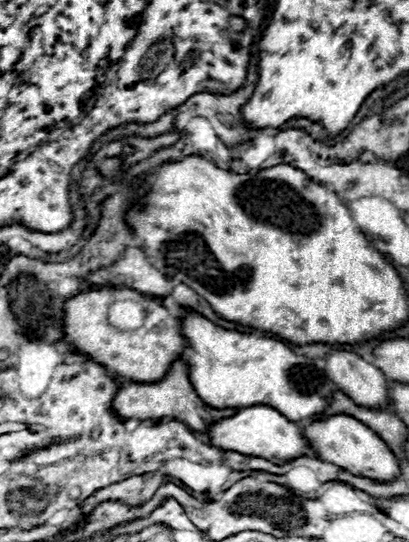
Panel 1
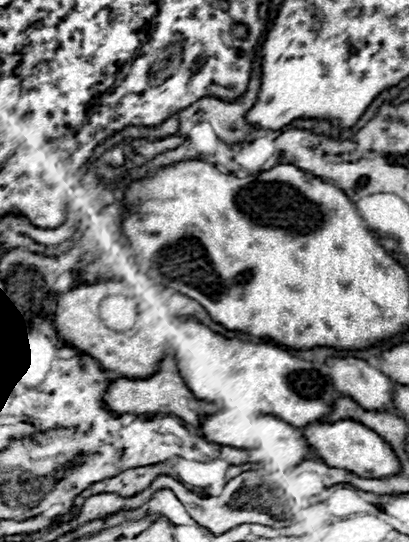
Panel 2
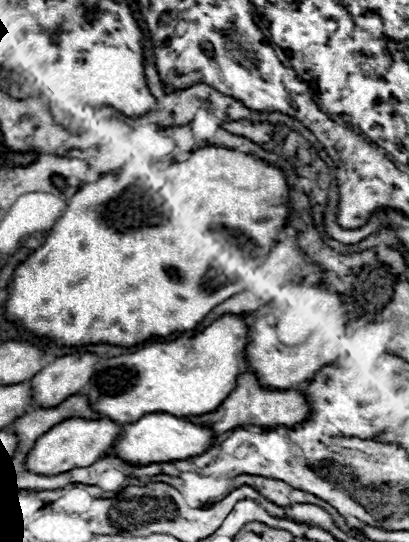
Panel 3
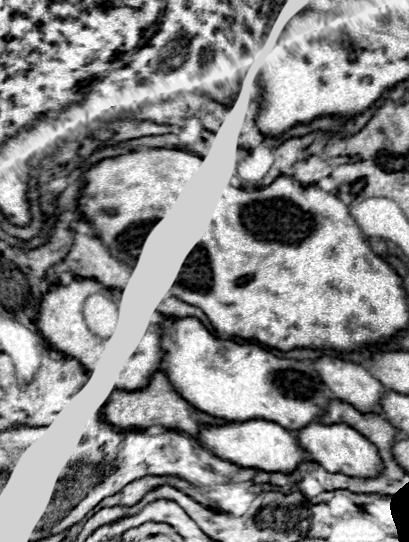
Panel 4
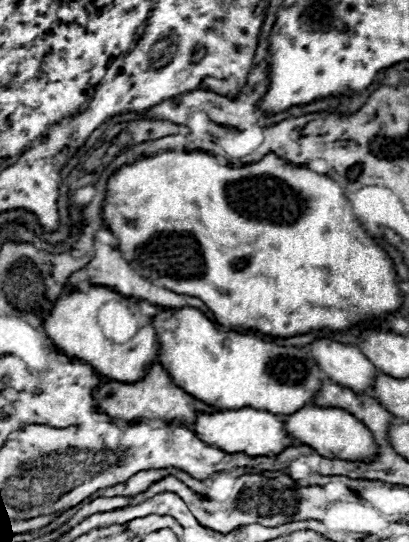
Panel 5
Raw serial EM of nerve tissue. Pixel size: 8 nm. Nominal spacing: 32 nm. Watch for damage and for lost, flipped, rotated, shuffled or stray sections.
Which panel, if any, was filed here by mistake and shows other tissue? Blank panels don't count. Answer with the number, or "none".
none

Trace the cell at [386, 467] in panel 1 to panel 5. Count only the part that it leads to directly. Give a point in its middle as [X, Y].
[337, 434]

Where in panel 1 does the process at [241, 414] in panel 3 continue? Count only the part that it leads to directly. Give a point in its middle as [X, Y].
[172, 397]

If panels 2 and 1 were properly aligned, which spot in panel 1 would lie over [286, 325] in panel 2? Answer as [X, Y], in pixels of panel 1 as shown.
[283, 319]

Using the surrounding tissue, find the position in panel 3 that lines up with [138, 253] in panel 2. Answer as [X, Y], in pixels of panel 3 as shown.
[267, 239]

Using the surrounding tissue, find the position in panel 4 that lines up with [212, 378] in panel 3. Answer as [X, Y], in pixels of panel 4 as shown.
[200, 380]

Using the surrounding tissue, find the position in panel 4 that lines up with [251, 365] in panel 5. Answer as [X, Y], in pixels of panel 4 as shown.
[250, 374]

